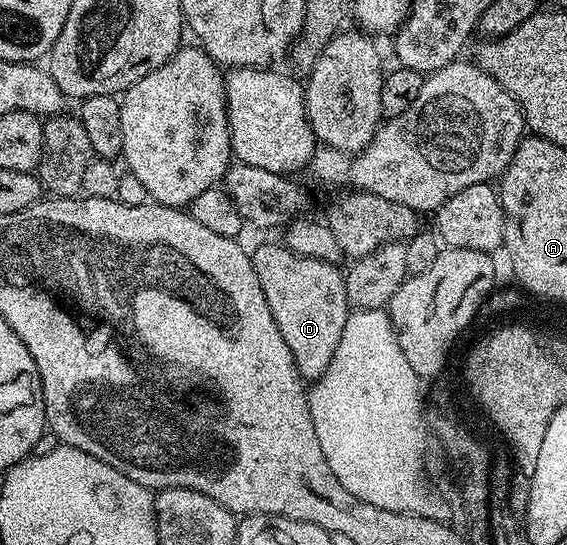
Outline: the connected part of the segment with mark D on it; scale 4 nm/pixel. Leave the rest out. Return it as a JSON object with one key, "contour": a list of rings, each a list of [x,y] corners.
{"contour":[[[266,242],[252,250],[254,271],[260,280],[260,288],[264,288],[264,300],[268,300],[268,308],[272,308],[272,320],[276,320],[276,328],[280,328],[280,336],[284,336],[284,344],[288,344],[288,352],[292,352],[298,375],[303,380],[317,380],[328,368],[332,356],[336,352],[336,344],[340,344],[340,332],[344,332],[346,315],[352,307],[346,301],[346,275],[335,263],[325,262],[319,258],[309,258],[303,254],[293,254],[285,245]]]}

